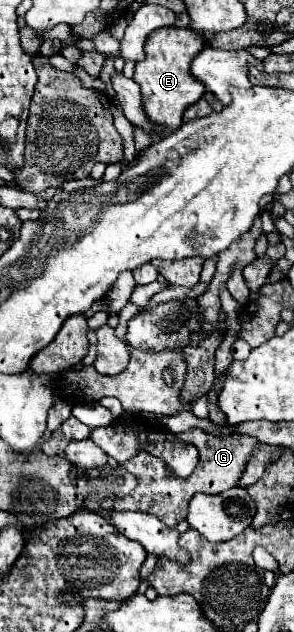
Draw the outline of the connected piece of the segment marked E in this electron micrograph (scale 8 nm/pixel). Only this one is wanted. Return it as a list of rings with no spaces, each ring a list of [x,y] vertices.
[[[163,27],[153,31],[147,37],[145,43],[145,59],[135,65],[135,81],[141,85],[141,99],[143,99],[143,111],[155,125],[161,125],[163,129],[159,133],[151,133],[151,143],[157,143],[159,139],[165,139],[165,135],[173,133],[183,123],[183,111],[197,103],[205,95],[205,87],[193,79],[189,73],[189,65],[193,57],[203,49],[205,41],[199,33],[193,33],[191,29],[179,29],[179,27]]]

